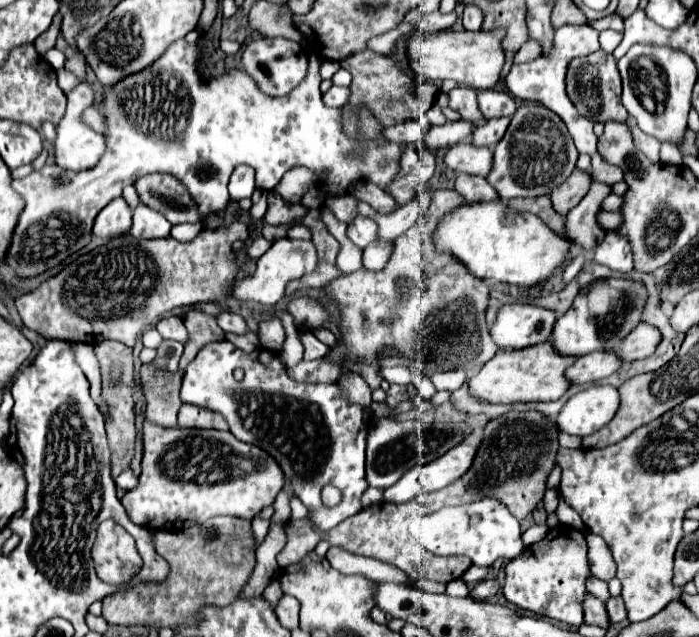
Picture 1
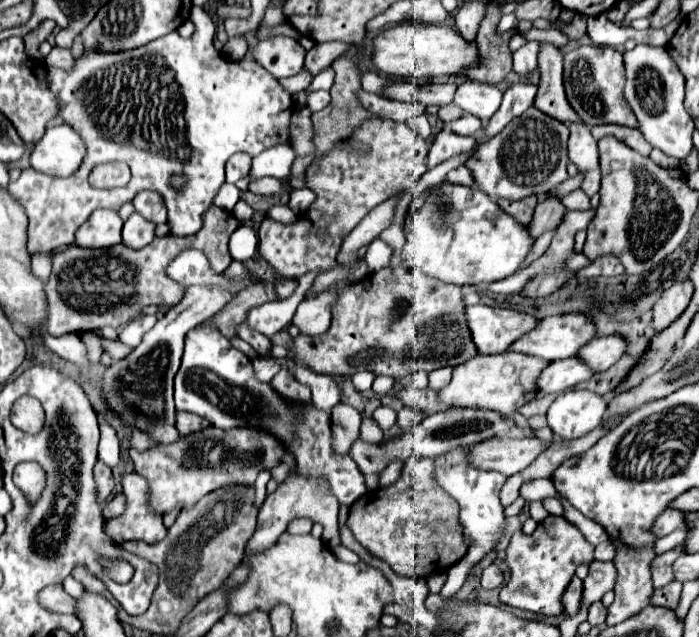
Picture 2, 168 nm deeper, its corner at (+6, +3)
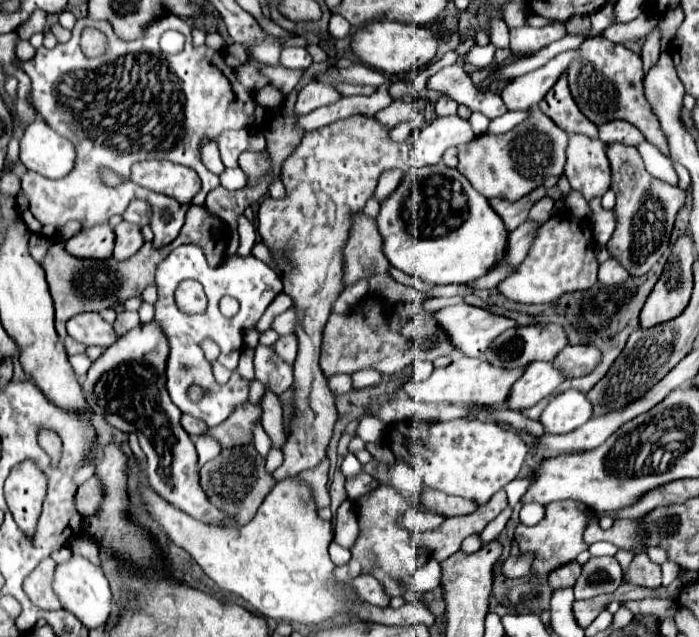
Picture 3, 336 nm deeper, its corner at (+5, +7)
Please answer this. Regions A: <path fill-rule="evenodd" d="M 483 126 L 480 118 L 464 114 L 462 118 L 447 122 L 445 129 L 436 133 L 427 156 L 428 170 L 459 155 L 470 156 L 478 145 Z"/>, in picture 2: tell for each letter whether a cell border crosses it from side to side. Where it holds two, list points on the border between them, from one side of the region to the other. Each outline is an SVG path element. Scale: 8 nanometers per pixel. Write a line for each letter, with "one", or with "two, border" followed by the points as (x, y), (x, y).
A: two, border (446, 128), (460, 135), (471, 135), (477, 138)

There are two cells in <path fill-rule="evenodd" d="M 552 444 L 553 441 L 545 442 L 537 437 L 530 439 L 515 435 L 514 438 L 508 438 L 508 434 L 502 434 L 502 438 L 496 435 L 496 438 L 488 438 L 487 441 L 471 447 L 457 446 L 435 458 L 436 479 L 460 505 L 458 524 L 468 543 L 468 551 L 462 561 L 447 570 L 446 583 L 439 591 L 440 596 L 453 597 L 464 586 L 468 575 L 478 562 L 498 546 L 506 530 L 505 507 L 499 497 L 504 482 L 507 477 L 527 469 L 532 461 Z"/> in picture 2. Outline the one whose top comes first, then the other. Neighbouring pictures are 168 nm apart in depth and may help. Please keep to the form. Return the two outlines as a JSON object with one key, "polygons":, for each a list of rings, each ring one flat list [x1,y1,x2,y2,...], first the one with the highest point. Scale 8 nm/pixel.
{"polygons":[[[502,434,502,438,488,438,476,445,472,445,465,453,465,459,470,467,483,471,499,471,506,477,520,473,527,469,535,458,545,451,551,442,515,435,508,438,508,434]],[[457,446,435,458,435,475,440,486,460,505,458,524,462,536,468,543,467,554,462,561,447,570,446,583,439,591,444,598,453,597,464,586,471,570,482,560,488,552,494,550,504,536,506,530,506,516,504,505,500,502,500,490,507,477,499,471,483,471,470,467,465,459,469,446]]]}

